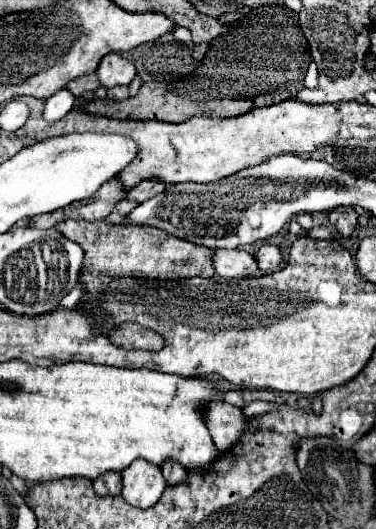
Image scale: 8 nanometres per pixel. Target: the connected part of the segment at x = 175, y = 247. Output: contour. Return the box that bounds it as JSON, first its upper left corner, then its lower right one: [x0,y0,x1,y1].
[58,219,214,301]

